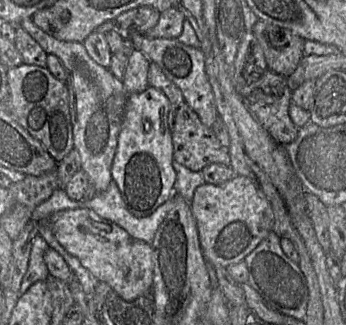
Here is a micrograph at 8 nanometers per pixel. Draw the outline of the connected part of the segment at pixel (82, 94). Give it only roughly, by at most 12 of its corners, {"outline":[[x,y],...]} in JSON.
{"outline":[[19,24],[66,71],[74,149],[96,193],[128,93],[83,43]]}

